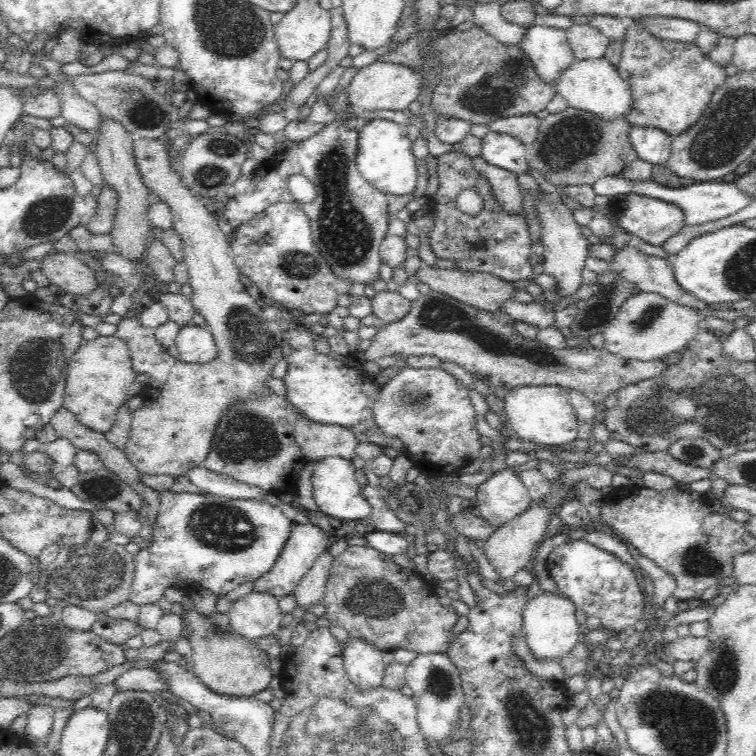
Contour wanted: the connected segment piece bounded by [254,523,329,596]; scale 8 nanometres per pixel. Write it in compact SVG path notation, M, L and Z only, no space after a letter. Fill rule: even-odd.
M312 523L298 525L294 524L290 530L289 538L282 548L281 555L278 556L273 567L265 572L259 579L254 581L254 588L259 592L269 592L273 596L286 596L292 594L302 577L312 568L312 565L320 557L322 552L329 549L328 534L317 524Z

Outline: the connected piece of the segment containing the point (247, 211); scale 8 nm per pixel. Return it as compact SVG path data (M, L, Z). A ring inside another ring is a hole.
M336 89L324 101L337 118L326 123L314 136L293 142L290 147L281 153L274 153L270 159L260 164L253 173L252 184L247 191L237 193L231 198L221 214L232 229L237 229L254 217L262 215L272 204L292 204L287 180L294 174L301 174L312 181L317 190L316 200L300 208L308 217L311 236L321 255L340 278L372 285L379 278L378 267L382 262L379 248L388 232L390 202L386 194L374 188L357 167L361 130L350 128L346 124L357 117L357 112L351 110L348 93Z

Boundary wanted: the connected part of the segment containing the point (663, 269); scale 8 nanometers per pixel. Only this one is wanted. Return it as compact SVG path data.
M628 244L627 247L621 250L617 250L616 255L611 261L612 266L614 266L616 272L624 280L636 284L641 292L655 292L670 302L694 309L700 312L704 318L712 318L714 315L714 304L708 304L704 300L698 300L694 295L686 292L686 289L678 284L676 275L674 274L674 265L670 258L663 258L653 255L644 254L640 250L634 248Z

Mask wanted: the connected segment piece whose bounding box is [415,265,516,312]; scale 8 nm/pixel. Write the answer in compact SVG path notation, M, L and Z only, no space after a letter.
M423 265L416 273L415 280L419 283L427 284L430 290L446 295L458 300L458 302L469 304L482 311L496 312L500 311L502 304L506 300L512 299L512 292L516 292L508 281L502 280L494 275L483 272L470 272L468 270L442 269L437 266Z

